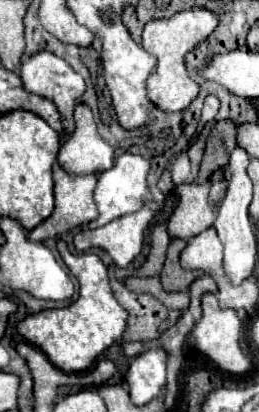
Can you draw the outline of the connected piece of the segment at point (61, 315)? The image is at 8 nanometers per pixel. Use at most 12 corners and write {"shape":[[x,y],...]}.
{"shape":[[57,248],[79,280],[67,308],[17,330],[63,372],[85,372],[127,316],[95,254]]}

